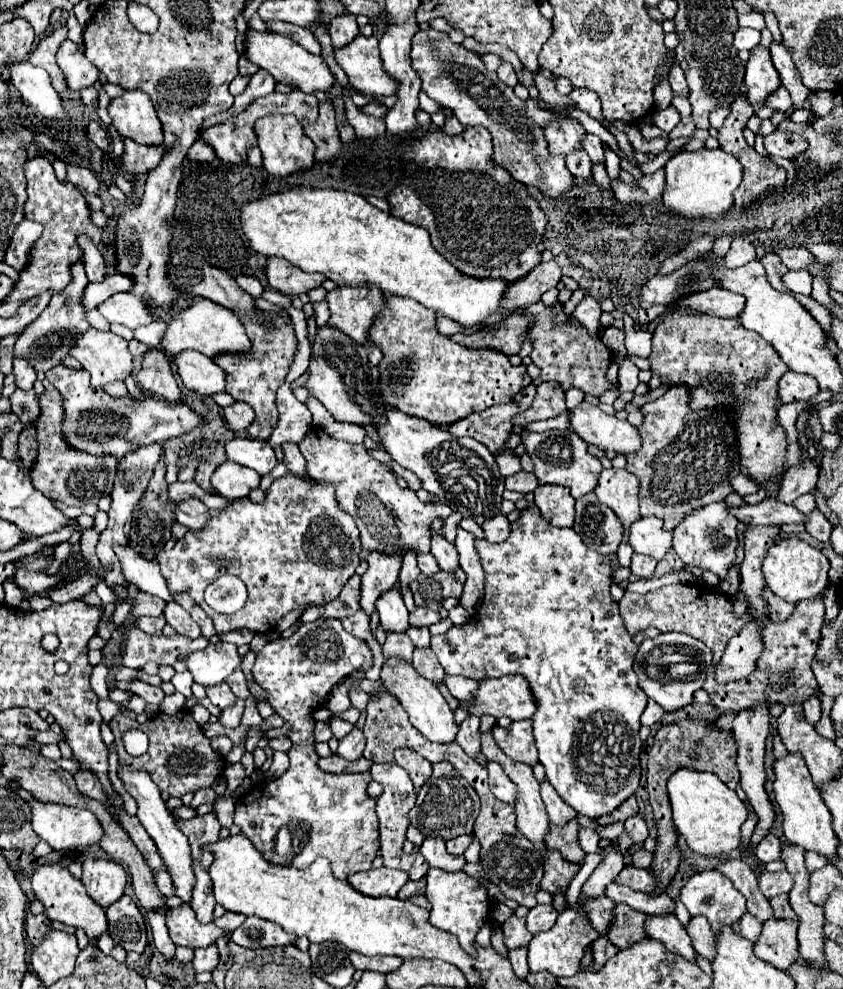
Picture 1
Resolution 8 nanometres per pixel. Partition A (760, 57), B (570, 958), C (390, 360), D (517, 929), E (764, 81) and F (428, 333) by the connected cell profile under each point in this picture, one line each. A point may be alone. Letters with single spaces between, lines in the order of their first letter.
A E
B
C F
D

